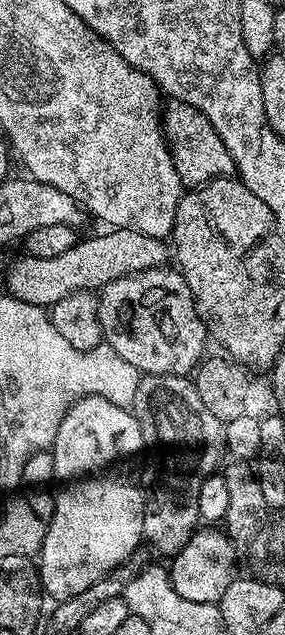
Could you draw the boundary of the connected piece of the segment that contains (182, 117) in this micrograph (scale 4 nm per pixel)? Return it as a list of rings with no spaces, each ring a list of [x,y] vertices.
[[[167,98],[161,108],[162,133],[172,153],[172,165],[176,165],[176,173],[180,173],[183,188],[193,189],[214,179],[229,179],[235,174],[234,158],[228,153],[228,145],[220,141],[216,129],[212,129],[212,121],[200,113],[200,109],[192,109],[179,99]]]

